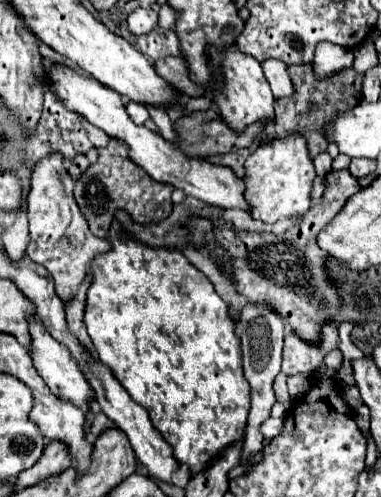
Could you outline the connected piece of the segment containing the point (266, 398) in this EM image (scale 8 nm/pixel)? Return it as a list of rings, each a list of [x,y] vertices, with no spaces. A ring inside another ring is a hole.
[[[247,304],[241,310],[241,320],[237,326],[237,336],[241,340],[243,348],[243,372],[247,382],[251,384],[251,408],[249,408],[249,418],[247,418],[247,428],[245,428],[245,444],[243,444],[243,462],[249,454],[261,450],[263,436],[259,432],[261,422],[269,418],[271,406],[275,404],[275,394],[273,394],[273,380],[281,370],[281,350],[283,350],[283,336],[287,330],[287,320],[279,316],[271,306],[267,304]]]

